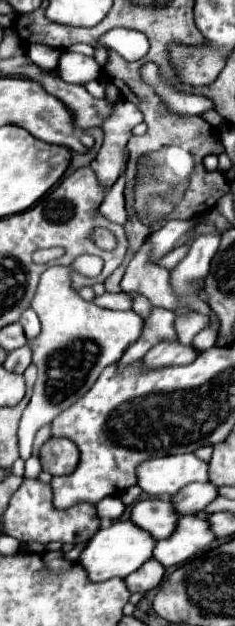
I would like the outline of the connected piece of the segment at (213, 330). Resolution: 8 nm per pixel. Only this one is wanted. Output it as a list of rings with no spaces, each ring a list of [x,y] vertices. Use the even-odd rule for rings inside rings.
[[[212,313],[212,319],[214,319],[214,325],[208,327],[208,329],[202,329],[202,331],[192,339],[192,347],[196,347],[196,351],[200,351],[200,353],[204,353],[206,349],[210,349],[210,347],[216,343],[216,337],[218,337],[218,327],[216,327],[216,323],[218,323],[218,319],[214,317],[214,313]]]

